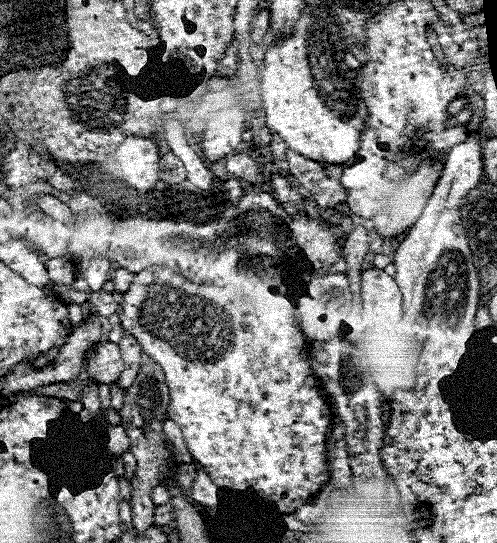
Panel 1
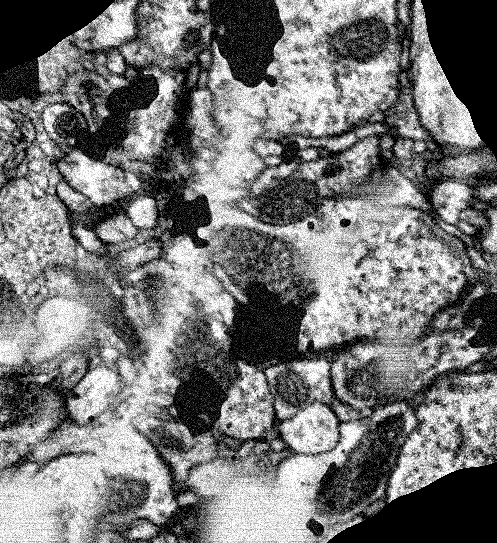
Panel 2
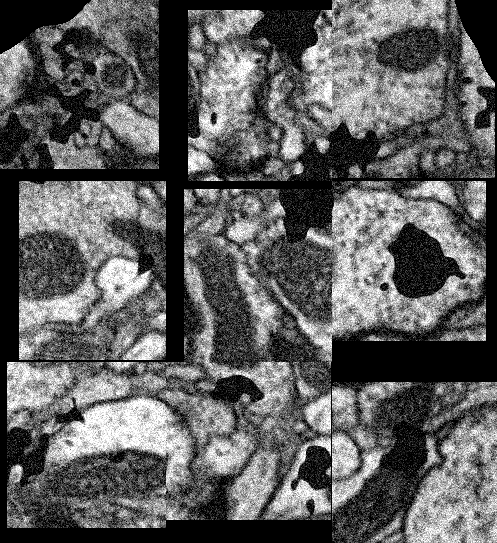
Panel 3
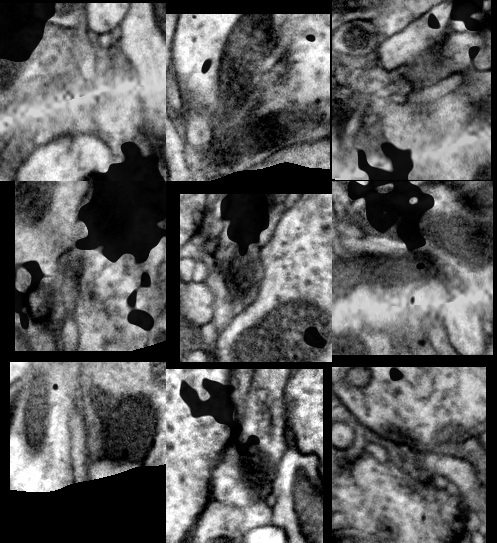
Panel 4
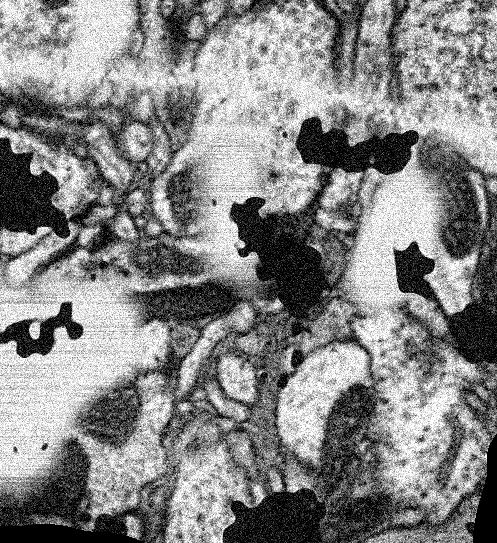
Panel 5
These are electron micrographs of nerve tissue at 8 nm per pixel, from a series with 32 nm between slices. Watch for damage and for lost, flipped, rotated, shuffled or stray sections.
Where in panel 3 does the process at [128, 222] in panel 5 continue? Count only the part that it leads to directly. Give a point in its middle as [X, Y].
[213, 225]

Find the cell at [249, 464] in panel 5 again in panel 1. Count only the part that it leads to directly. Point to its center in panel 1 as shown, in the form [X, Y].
[228, 64]

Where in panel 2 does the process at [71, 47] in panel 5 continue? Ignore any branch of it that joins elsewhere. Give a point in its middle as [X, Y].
[324, 57]

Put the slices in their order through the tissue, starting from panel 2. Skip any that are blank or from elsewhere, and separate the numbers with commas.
2, 3, 4, 1, 5

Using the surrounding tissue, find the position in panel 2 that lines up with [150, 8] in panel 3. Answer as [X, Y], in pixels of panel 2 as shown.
[97, 54]

